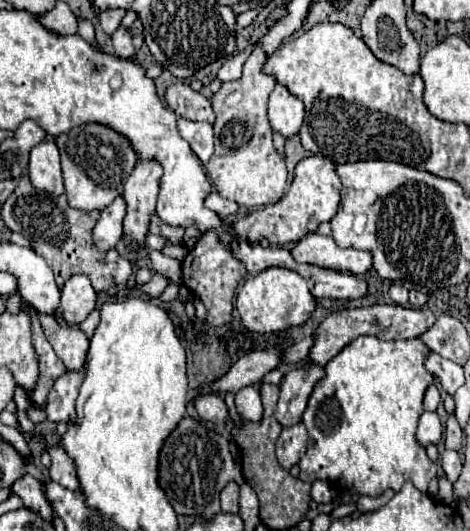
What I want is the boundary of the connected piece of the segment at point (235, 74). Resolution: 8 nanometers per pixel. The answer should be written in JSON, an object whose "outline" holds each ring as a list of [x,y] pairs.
{"outline":[[[247,46],[243,52],[237,52],[237,54],[233,54],[223,66],[221,66],[221,70],[219,70],[219,74],[217,74],[217,78],[221,80],[221,82],[229,82],[229,80],[239,80],[241,78],[241,66],[243,66],[243,62],[247,60],[247,56],[251,54],[251,50],[253,50],[255,46]]]}

